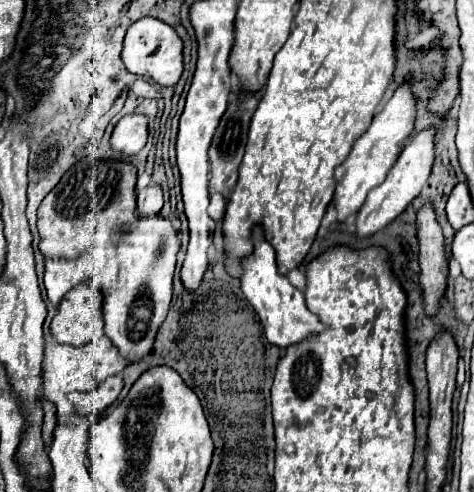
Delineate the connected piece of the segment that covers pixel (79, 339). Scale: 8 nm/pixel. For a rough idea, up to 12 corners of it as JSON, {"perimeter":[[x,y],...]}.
{"perimeter":[[93,280],[67,292],[51,322],[59,344],[103,336],[103,294]]}

